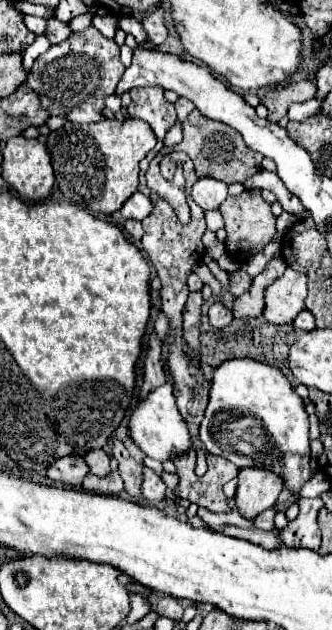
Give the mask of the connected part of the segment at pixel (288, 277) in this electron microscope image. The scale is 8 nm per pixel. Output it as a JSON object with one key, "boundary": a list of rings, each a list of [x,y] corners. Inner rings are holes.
{"boundary":[[[286,268],[286,272],[264,290],[264,318],[270,324],[290,324],[300,310],[308,294],[308,276]]]}

